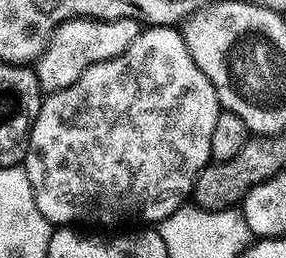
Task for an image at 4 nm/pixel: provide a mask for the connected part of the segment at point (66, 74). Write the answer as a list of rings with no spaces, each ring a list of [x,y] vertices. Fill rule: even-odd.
[[[77,18],[61,20],[47,37],[44,49],[34,61],[34,71],[41,89],[51,94],[70,86],[91,64],[109,60],[124,52],[126,46],[142,31],[141,25],[130,18],[117,20],[93,20]],[[57,27],[57,28],[56,28]]]

